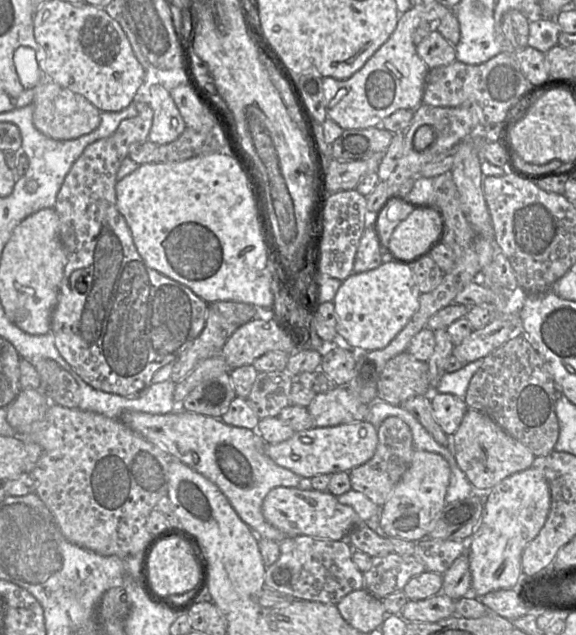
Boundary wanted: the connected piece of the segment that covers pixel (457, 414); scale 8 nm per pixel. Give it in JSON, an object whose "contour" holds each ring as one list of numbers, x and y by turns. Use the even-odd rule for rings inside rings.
{"contour":[[433,391,430,397,436,422,448,437,452,437,469,409,466,402,453,394]]}

